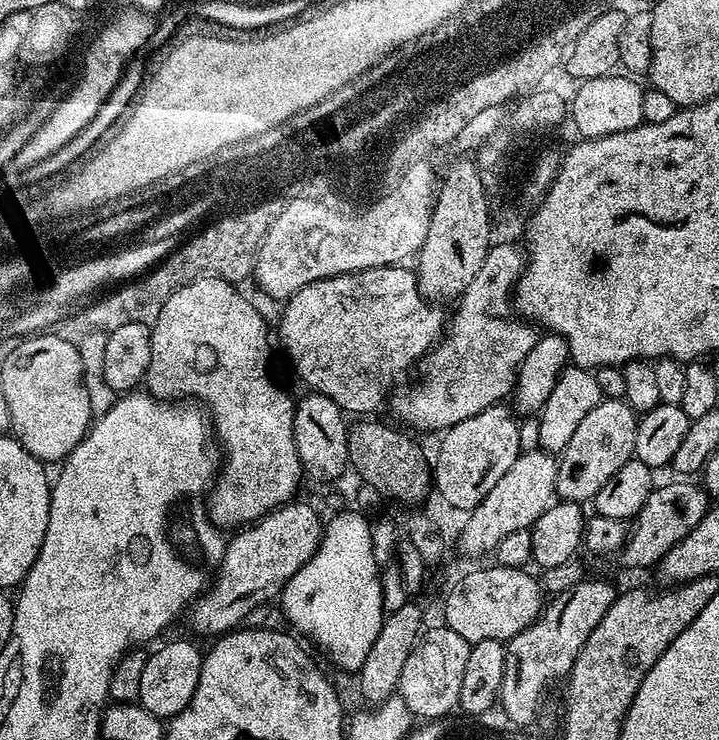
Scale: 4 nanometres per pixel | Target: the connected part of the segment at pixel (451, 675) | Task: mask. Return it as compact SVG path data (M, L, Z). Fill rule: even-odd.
M446 626L439 627L433 632L425 631L416 641L416 649L410 654L410 658L406 658L406 666L402 666L398 685L398 695L404 699L413 717L423 718L428 722L447 717L447 712L455 713L457 711L462 694L462 674L466 671L466 661L470 659L472 649L472 645L466 638L462 638L462 634L458 634Z

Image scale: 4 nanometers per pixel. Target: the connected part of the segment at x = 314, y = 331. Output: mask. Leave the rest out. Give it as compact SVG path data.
M389 266L386 268L367 268L361 272L347 272L341 276L331 276L318 282L310 282L310 286L302 286L295 294L283 301L284 309L280 312L280 344L284 347L286 355L292 359L296 372L309 385L309 389L328 395L330 399L343 409L345 413L360 412L356 414L376 414L380 407L385 407L389 399L388 387L396 380L396 372L404 372L412 363L423 361L427 352L432 349L433 344L440 339L446 328L446 316L439 312L437 305L426 302L420 294L420 287L416 285L416 274L408 266Z

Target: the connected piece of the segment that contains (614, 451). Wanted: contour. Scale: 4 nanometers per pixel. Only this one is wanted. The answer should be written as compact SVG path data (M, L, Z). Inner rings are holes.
M601 399L600 404L594 406L594 410L586 414L586 418L582 418L578 430L574 430L570 442L566 442L563 452L559 453L558 478L556 479L557 497L560 500L573 500L579 505L583 505L584 500L595 501L598 490L602 490L602 486L606 486L606 482L610 482L610 478L614 478L614 474L618 474L618 470L622 470L622 466L626 466L626 462L635 457L634 438L637 423L638 414L624 400Z

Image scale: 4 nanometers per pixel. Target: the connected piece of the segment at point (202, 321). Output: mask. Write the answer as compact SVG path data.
M202 278L190 282L186 286L182 286L174 294L170 294L170 298L166 302L166 306L162 306L162 310L158 314L155 324L151 325L152 329L152 353L150 354L150 366L146 377L146 392L149 396L155 396L156 399L165 402L197 402L208 404L206 407L207 415L210 417L210 428L220 439L220 444L224 447L224 469L219 469L218 475L215 477L214 483L211 485L208 496L208 516L217 529L232 528L239 529L241 526L251 526L269 512L279 508L280 505L289 503L293 499L292 496L300 488L300 478L302 479L302 467L298 454L298 446L295 444L295 410L296 405L293 397L290 398L278 385L272 381L272 376L268 373L268 328L264 325L264 320L260 317L260 312L240 293L241 289L235 284L219 280L218 278Z

